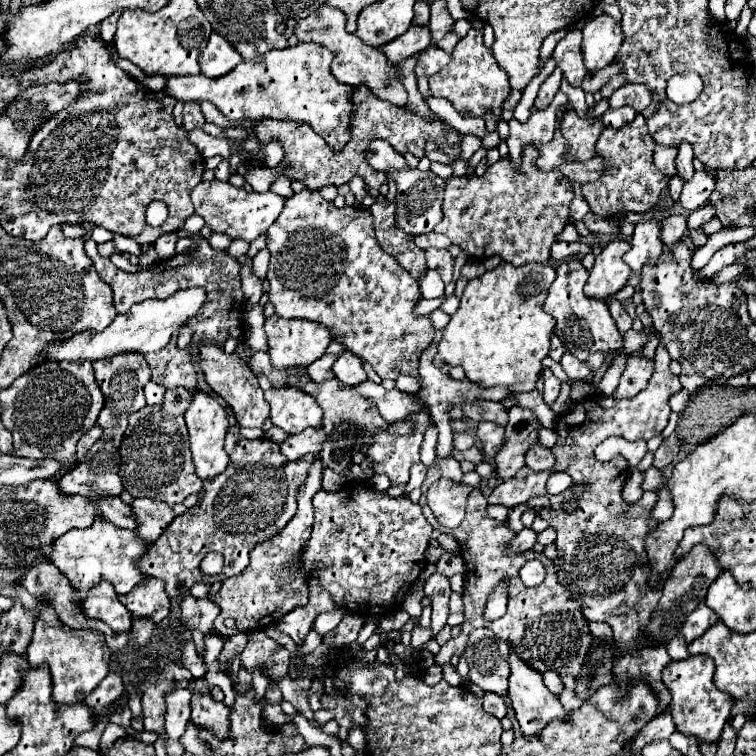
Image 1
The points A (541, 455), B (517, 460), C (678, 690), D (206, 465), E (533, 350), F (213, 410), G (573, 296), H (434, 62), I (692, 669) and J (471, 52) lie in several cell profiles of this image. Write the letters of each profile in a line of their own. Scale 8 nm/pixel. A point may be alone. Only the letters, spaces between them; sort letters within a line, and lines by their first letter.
A
B
C I
D F
E
G
H
J

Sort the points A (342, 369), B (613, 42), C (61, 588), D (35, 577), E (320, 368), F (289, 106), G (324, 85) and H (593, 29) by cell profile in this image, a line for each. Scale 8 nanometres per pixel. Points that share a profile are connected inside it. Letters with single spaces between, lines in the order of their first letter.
A
B H
C D
E
F G

